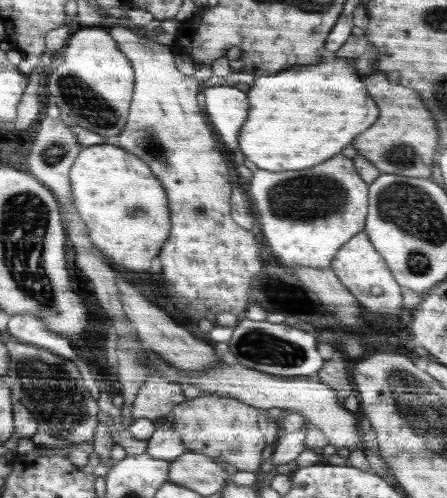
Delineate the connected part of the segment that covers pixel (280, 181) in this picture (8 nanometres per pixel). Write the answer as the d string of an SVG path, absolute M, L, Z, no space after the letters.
M335 156L336 160L326 160L324 164L317 164L316 167L306 168L305 171L283 171L283 172L269 172L266 170L256 170L253 173L253 178L249 182L243 183L245 191L250 197L251 205L258 209L258 219L260 224L262 224L262 234L265 239L265 246L269 247L274 256L280 256L280 260L287 264L288 266L302 266L302 267L312 267L312 268L328 268L331 267L332 259L336 252L344 245L350 238L353 238L359 232L364 230L367 224L366 208L370 208L368 205L369 187L354 170L352 166L352 160L346 158L346 156Z

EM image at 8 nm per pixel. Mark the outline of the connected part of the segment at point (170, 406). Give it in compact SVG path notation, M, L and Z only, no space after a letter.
M150 373L134 397L132 418L155 421L161 416L166 417L176 406L187 400L184 395L185 387L179 381Z

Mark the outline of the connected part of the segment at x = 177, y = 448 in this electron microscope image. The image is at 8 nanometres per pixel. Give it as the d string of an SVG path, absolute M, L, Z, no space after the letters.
M157 424L147 442L146 453L159 460L171 462L186 451L181 434L174 425Z

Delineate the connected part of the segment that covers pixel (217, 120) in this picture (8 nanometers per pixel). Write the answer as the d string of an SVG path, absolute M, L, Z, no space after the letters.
M214 86L204 89L206 112L220 135L222 144L230 150L238 150L240 132L248 112L247 93L236 86Z

